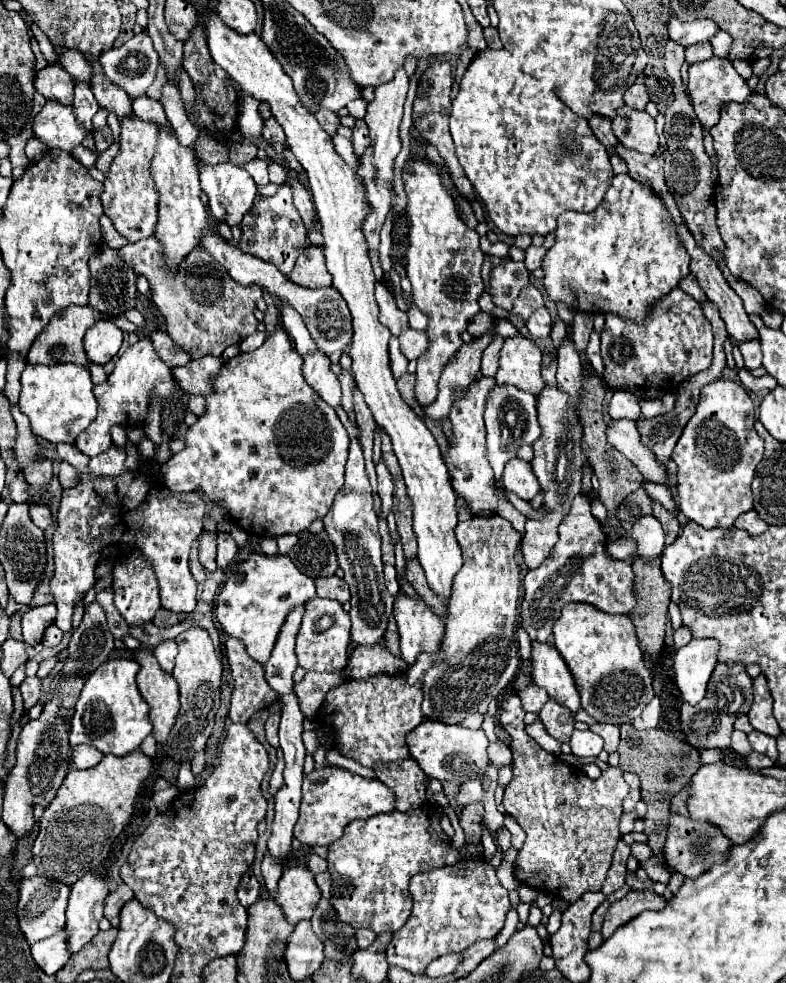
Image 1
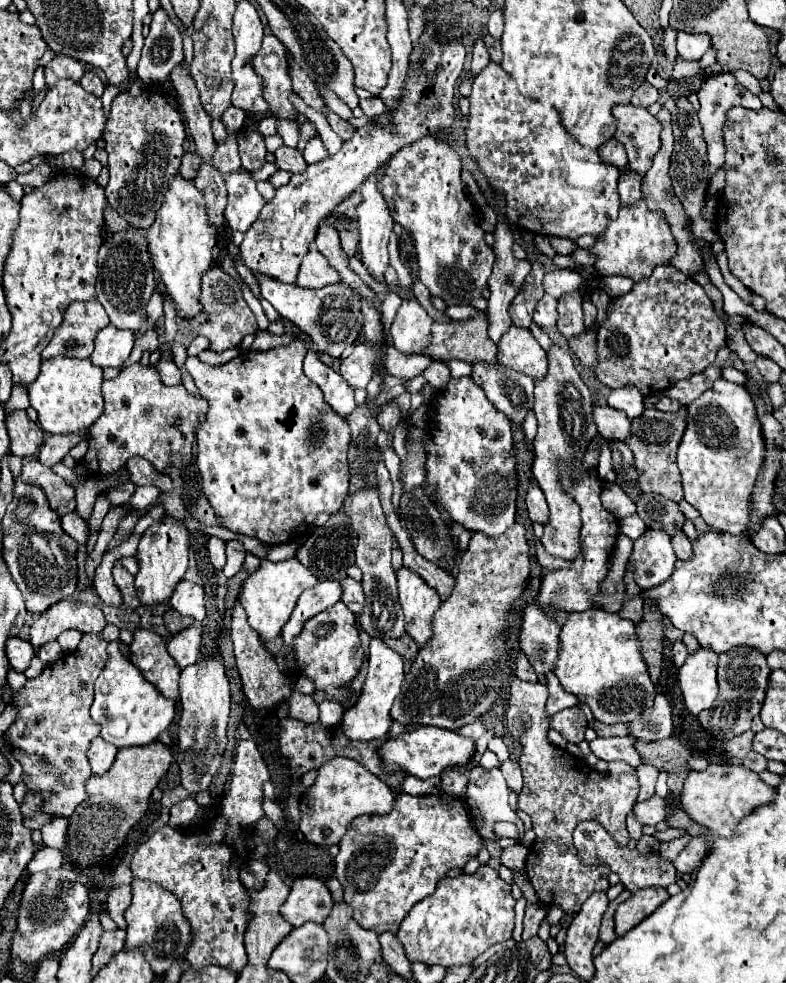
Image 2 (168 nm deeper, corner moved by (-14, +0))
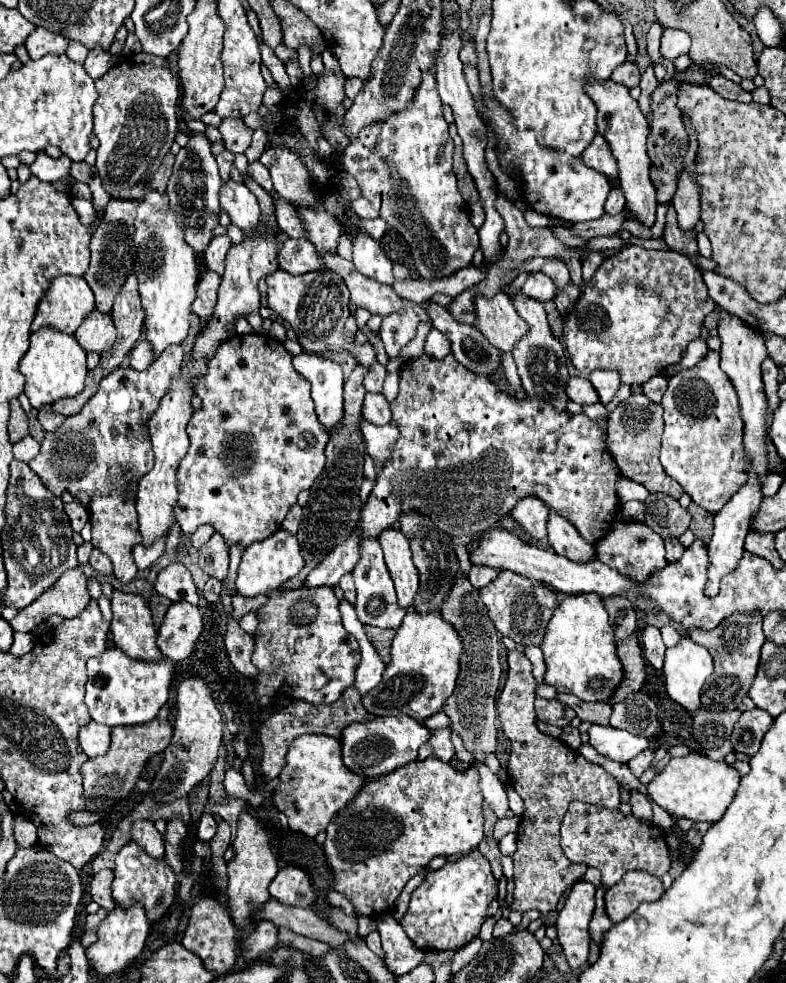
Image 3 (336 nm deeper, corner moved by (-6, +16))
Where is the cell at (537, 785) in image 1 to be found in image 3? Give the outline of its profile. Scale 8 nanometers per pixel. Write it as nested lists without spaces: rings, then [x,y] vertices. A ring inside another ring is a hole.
[[[509,652],[509,672],[505,688],[497,700],[497,714],[503,724],[505,736],[511,740],[509,756],[509,780],[511,786],[525,802],[525,812],[517,830],[515,864],[515,902],[513,910],[525,912],[537,908],[539,912],[551,912],[567,886],[583,878],[587,866],[569,862],[559,844],[559,826],[573,800],[591,802],[607,810],[619,810],[619,784],[603,766],[585,760],[577,750],[569,748],[563,740],[539,732],[535,716],[535,678],[531,674],[531,662],[525,654]]]

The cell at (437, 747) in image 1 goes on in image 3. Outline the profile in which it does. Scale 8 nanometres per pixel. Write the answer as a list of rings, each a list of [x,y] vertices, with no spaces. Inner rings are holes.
[[[405,714],[371,718],[367,722],[355,722],[351,724],[351,728],[343,730],[343,740],[341,740],[343,762],[353,772],[367,776],[367,780],[371,780],[375,776],[393,772],[397,766],[415,762],[419,746],[423,746],[429,738],[431,738],[431,730],[425,724],[415,722],[415,718]]]

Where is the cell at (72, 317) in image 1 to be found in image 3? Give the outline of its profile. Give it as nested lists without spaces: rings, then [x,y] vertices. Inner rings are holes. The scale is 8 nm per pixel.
[[[59,276],[39,302],[31,330],[51,326],[65,334],[75,334],[83,318],[95,310],[95,296],[81,276]]]

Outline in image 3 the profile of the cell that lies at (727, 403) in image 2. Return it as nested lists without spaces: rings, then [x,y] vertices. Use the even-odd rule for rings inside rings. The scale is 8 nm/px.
[[[707,352],[707,356],[697,366],[671,376],[669,388],[661,404],[665,408],[665,432],[661,442],[661,464],[665,472],[683,486],[683,490],[693,498],[695,504],[703,506],[711,514],[717,514],[747,478],[743,450],[743,420],[739,416],[735,388],[719,368],[719,352]]]

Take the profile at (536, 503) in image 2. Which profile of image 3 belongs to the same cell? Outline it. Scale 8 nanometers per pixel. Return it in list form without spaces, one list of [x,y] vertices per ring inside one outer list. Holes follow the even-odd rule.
[[[523,496],[511,510],[511,516],[523,524],[523,528],[535,538],[541,540],[547,536],[545,522],[547,522],[547,506],[541,504],[537,496]]]

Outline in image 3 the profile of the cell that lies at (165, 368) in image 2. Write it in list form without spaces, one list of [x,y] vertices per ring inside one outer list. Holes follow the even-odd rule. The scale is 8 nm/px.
[[[141,340],[133,350],[131,350],[131,368],[135,370],[147,370],[149,364],[155,362],[155,352],[151,352],[151,344],[147,340]]]

